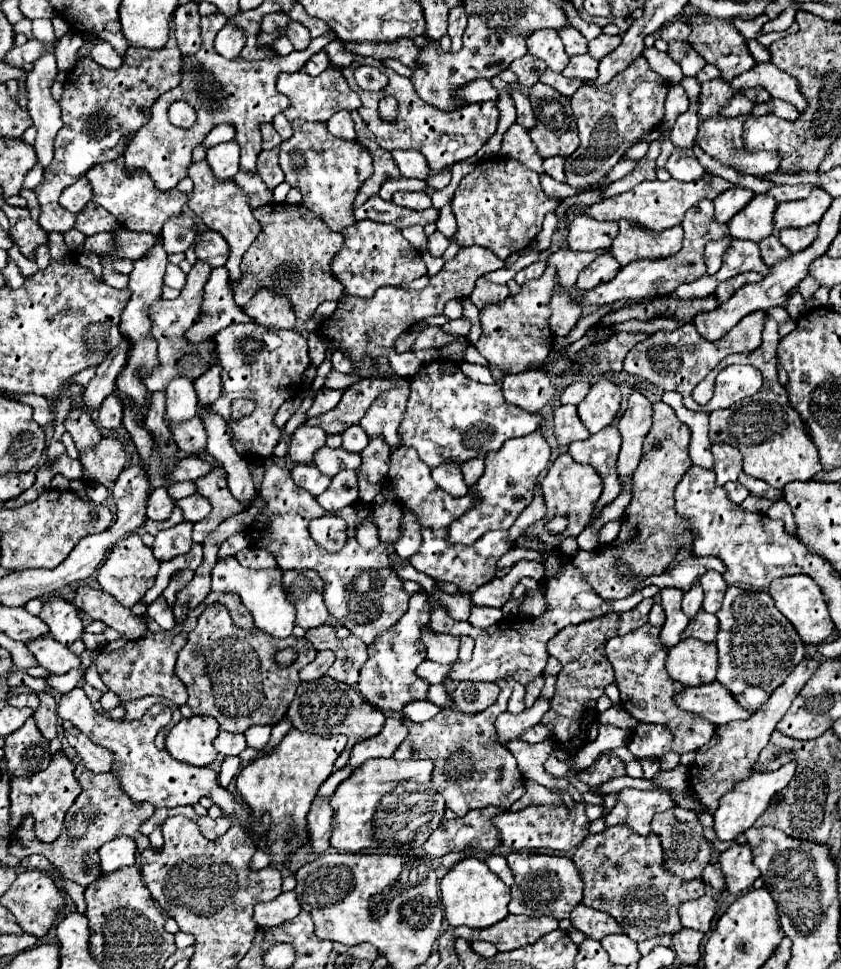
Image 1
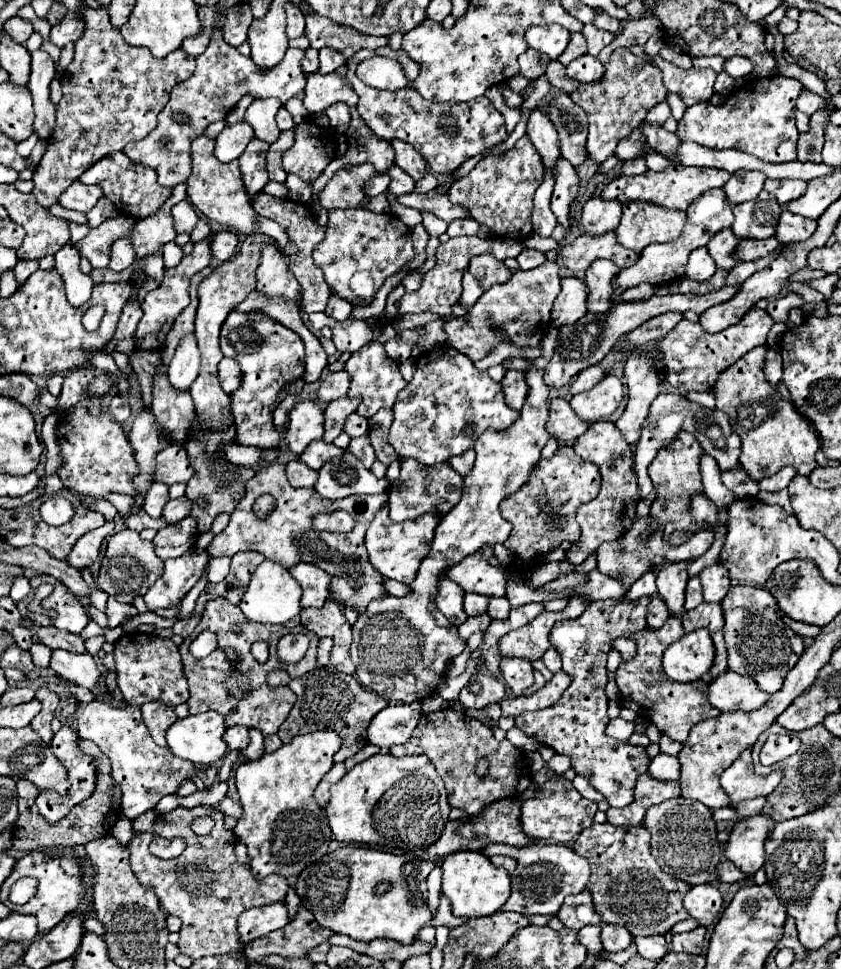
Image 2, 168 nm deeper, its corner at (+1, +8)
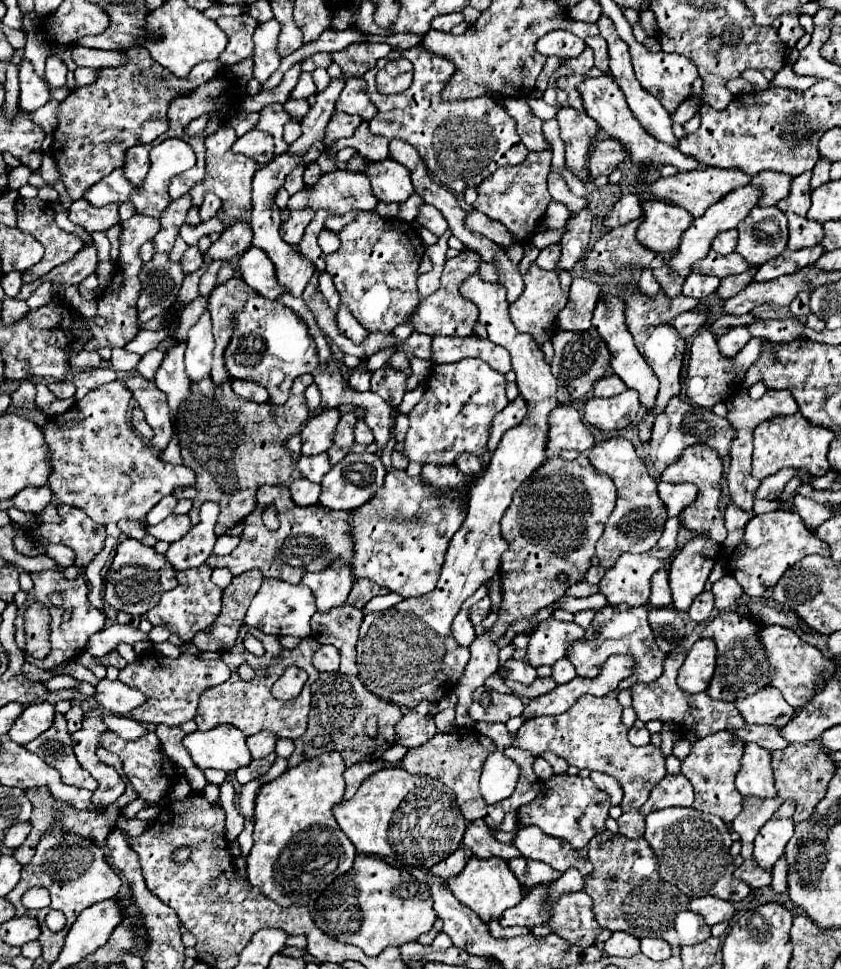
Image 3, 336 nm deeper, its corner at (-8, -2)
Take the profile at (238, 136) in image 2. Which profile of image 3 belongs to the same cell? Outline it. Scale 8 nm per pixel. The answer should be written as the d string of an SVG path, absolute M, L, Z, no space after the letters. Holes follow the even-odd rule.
M252 129L232 145L232 151L246 155L246 157L254 159L256 163L264 165L264 163L272 161L272 157L274 157L274 139L264 131Z

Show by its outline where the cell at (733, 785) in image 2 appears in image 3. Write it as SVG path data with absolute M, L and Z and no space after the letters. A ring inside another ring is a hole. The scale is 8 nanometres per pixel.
M756 743L744 745L742 767L736 775L736 789L740 795L774 797L774 777L772 777L772 753Z

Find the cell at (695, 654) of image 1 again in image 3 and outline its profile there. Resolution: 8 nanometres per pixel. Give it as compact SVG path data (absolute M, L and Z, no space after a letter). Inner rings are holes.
M700 639L694 643L678 673L678 685L686 693L706 691L716 667L716 645L712 639Z

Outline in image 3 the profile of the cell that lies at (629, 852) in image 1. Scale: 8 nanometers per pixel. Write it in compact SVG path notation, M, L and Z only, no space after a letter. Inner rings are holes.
M602 831L588 843L588 859L594 865L594 871L586 879L584 891L594 901L594 915L596 915L596 921L600 923L602 929L626 931L626 933L636 935L638 939L640 937L660 937L660 939L668 941L672 947L702 943L710 937L710 927L704 923L704 919L686 907L688 897L678 887L660 879L656 855L650 849L646 839L628 839L618 833L612 837L610 831Z

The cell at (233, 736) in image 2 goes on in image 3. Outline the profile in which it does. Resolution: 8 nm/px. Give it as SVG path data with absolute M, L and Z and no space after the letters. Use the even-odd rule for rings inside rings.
M260 731L260 733L252 735L252 737L248 737L246 743L248 743L248 747L250 747L252 757L254 757L254 759L262 759L262 757L268 757L268 755L274 751L276 739L278 739L278 737L276 737L274 733L270 733L270 731Z

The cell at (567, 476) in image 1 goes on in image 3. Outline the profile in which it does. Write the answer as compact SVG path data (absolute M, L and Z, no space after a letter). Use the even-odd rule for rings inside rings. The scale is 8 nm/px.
M582 453L578 459L574 461L564 461L560 457L548 457L544 461L544 465L540 465L514 493L514 501L510 503L510 509L506 509L506 513L502 515L502 537L506 537L508 541L508 551L502 555L500 561L500 581L502 581L502 605L500 605L500 615L496 619L496 623L490 629L484 629L482 635L478 635L474 639L474 643L470 645L470 653L472 659L466 665L464 675L460 677L458 685L456 685L456 695L458 695L458 705L456 705L456 723L462 727L462 723L466 727L472 727L474 721L466 715L468 707L472 703L472 693L474 689L478 689L480 685L484 685L484 681L494 675L498 671L498 653L500 647L496 645L496 641L500 637L506 635L508 627L524 617L532 619L542 607L558 601L566 589L574 583L584 581L586 571L590 569L590 559L594 557L594 545L600 539L602 531L604 531L604 523L610 515L610 511L614 509L616 503L616 489L614 483L610 481L610 477L598 473L590 461L588 455ZM558 573L566 573L568 581L560 583L556 581Z

